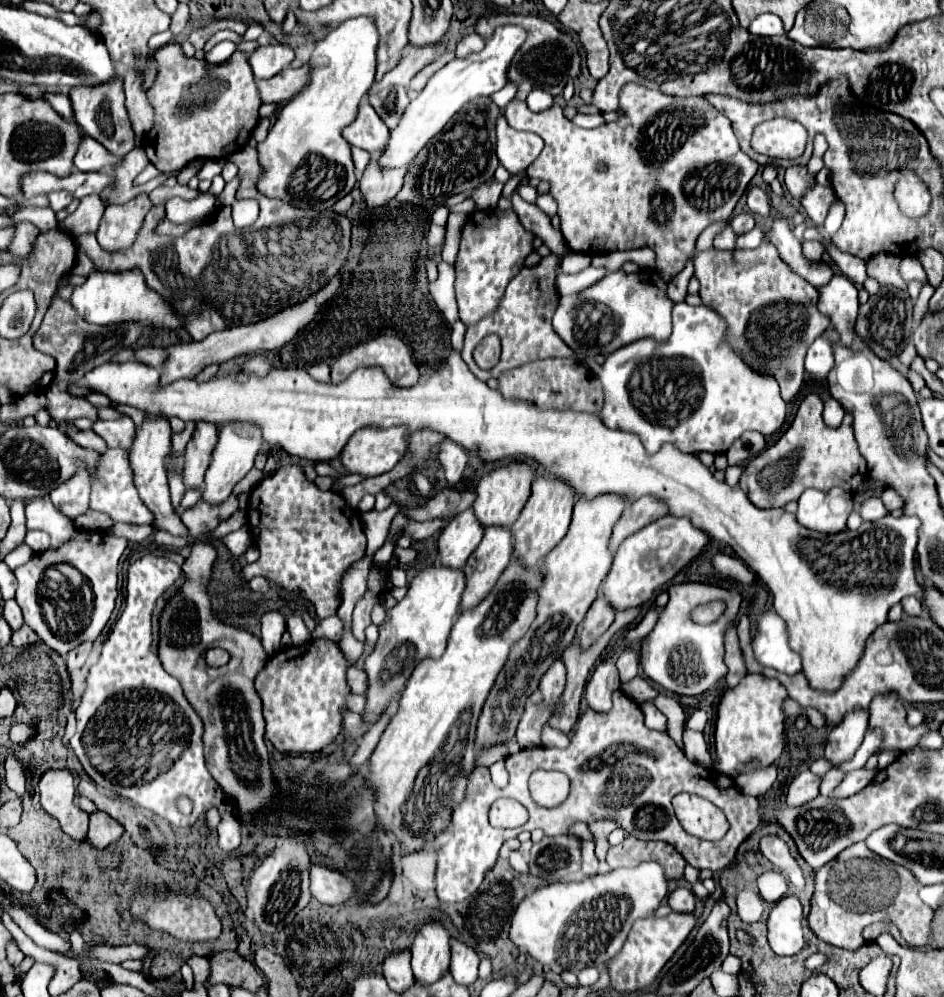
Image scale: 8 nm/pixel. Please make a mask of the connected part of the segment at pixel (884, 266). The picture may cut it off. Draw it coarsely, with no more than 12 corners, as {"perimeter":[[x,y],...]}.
{"perimeter":[[876,254],[868,260],[868,276],[880,284],[907,285],[899,274],[900,257]]}

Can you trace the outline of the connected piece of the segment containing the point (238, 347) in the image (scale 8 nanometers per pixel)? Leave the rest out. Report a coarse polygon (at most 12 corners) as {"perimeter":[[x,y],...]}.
{"perimeter":[[338,272],[314,296],[256,324],[170,346],[162,384],[210,364],[278,352],[342,284]]}

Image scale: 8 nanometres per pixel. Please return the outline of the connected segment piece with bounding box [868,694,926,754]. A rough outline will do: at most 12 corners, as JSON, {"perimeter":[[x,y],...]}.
{"perimeter":[[894,696],[870,704],[868,730],[882,730],[884,750],[914,748],[926,724],[910,728]]}

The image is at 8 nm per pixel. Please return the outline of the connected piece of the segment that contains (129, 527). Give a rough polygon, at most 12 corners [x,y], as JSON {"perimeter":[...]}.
{"perimeter":[[118,522],[112,534],[130,542],[144,542],[152,536],[150,526]]}

